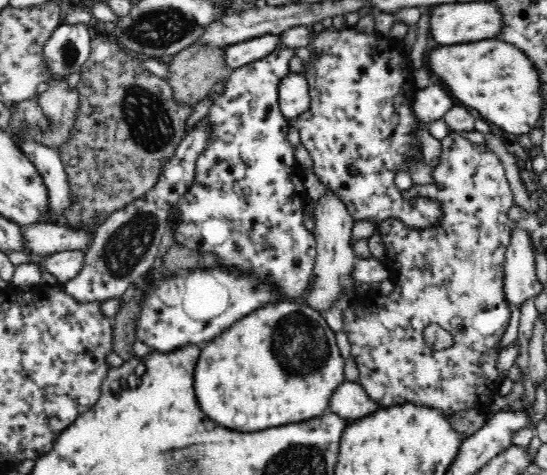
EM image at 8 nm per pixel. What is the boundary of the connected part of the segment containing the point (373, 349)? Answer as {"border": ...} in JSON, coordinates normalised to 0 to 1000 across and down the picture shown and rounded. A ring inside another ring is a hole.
{"border":[[[821,274],[817,286],[804,295],[806,299],[806,328],[803,341],[790,360],[792,385],[775,392],[755,392],[746,400],[733,402],[733,413],[739,419],[757,419],[759,415],[781,415],[803,423],[810,448],[808,463],[803,465],[799,476],[786,476],[773,484],[761,484],[750,480],[728,461],[709,461],[693,469],[689,488],[695,493],[700,518],[704,520],[706,547],[704,556],[713,575],[713,587],[718,594],[720,608],[707,623],[691,623],[686,611],[675,608],[673,613],[653,617],[647,621],[645,632],[640,632],[636,646],[627,651],[627,699],[633,701],[642,731],[642,752],[651,762],[654,775],[654,798],[649,806],[662,811],[669,821],[669,829],[676,834],[676,842],[702,853],[702,857],[717,857],[717,853],[739,853],[739,848],[757,848],[759,853],[775,853],[788,861],[797,861],[806,867],[810,876],[826,876],[835,867],[848,867],[870,859],[870,863],[883,863],[894,853],[896,844],[905,844],[910,836],[914,808],[918,806],[920,792],[925,785],[914,783],[914,775],[907,771],[910,747],[916,739],[910,722],[918,714],[918,705],[929,693],[932,680],[932,640],[925,629],[921,617],[921,552],[923,528],[932,512],[932,493],[941,472],[929,459],[929,442],[940,429],[936,417],[936,400],[925,377],[921,352],[910,331],[892,312],[890,305],[863,301],[863,297],[841,286],[839,278]],[[841,667],[846,676],[845,695],[824,691],[823,672]],[[786,680],[801,680],[804,688],[821,697],[826,705],[828,724],[821,733],[810,737],[792,737],[784,733],[775,720],[775,691],[782,688]]]}

